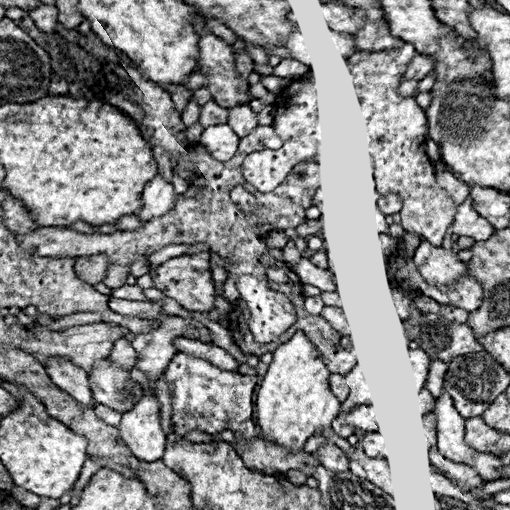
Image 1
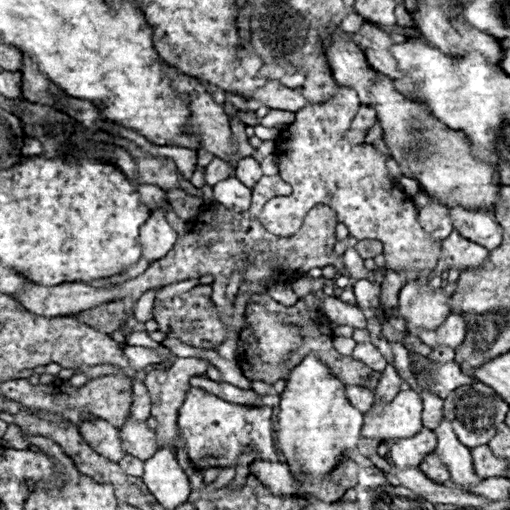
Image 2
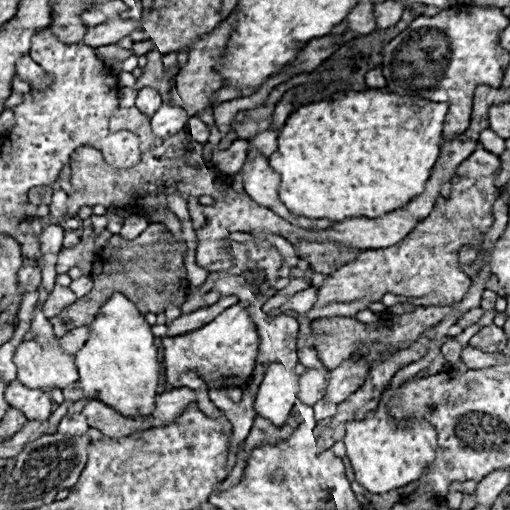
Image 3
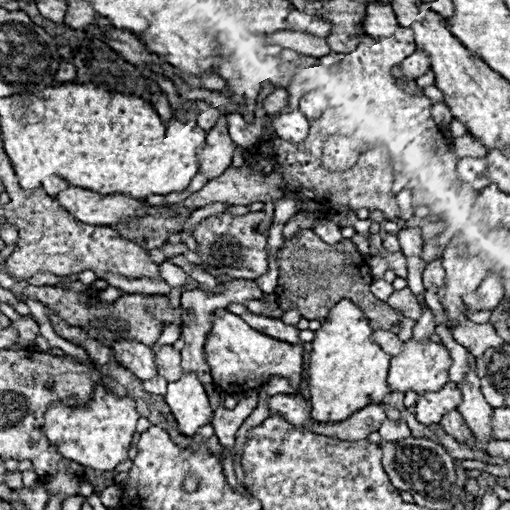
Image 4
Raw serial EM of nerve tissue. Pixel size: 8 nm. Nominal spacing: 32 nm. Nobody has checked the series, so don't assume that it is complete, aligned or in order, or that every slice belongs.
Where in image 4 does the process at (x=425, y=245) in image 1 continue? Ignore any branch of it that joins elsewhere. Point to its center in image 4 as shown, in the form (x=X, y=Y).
(x=462, y=278)

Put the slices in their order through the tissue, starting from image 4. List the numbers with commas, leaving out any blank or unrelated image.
4, 3, 2, 1

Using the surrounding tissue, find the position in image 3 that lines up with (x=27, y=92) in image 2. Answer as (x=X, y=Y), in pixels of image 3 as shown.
(x=371, y=23)

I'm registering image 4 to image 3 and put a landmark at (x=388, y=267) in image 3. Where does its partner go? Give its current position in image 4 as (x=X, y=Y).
(x=89, y=245)

